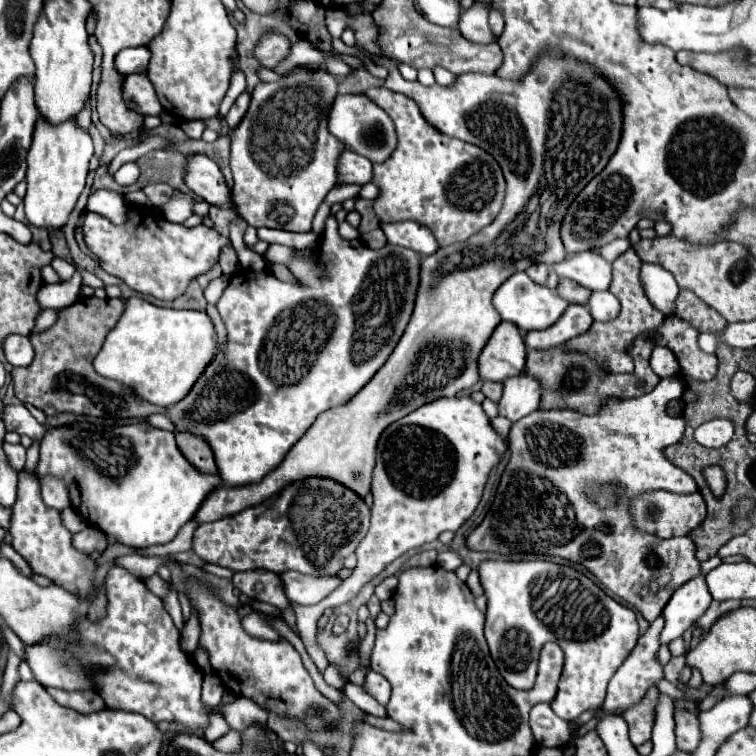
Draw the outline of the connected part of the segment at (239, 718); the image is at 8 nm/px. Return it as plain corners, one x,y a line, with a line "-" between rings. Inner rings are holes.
236,698
234,702
224,704
220,714
228,722
228,726
234,730
246,730
246,726
266,724
266,720
268,720
266,710
262,712
262,708
248,698

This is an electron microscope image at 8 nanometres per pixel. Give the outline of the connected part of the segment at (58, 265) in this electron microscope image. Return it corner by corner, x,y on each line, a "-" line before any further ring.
60,258
52,260
52,268
62,276
62,280
68,280
74,274
74,266
70,266
66,260
60,260

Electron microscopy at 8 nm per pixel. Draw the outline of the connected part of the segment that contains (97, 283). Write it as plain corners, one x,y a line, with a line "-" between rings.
75,264
75,269
80,272
80,274
82,274
82,279
83,279
83,283
94,288
100,288
100,287
104,287
104,283
102,282
101,279
99,279
95,274
92,274
86,270
84,270
83,268
80,268
80,266
78,266
77,264

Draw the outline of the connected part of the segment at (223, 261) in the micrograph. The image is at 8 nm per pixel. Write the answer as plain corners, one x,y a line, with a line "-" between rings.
232,245
226,246
221,250
219,265
223,271
229,271
230,277
236,273
237,253

